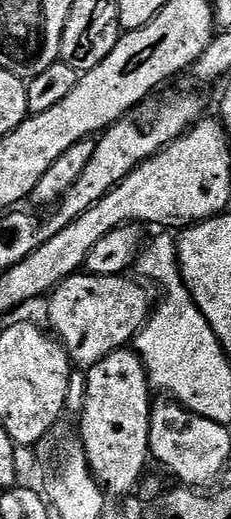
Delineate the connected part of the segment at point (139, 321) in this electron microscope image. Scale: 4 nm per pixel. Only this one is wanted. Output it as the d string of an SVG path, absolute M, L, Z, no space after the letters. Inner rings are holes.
M77 273L71 275L66 281L55 288L48 303L49 328L59 339L67 352L69 359L87 369L92 367L104 356L108 356L114 351L121 350L129 346L134 340L137 332L144 327L152 312L152 300L149 293L128 275L111 275L102 277L101 275L89 275L87 273Z

